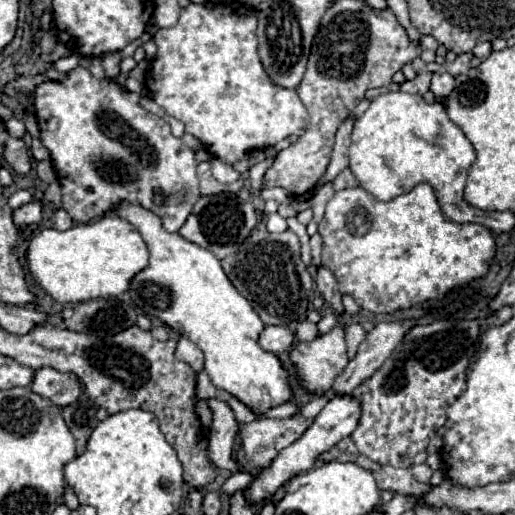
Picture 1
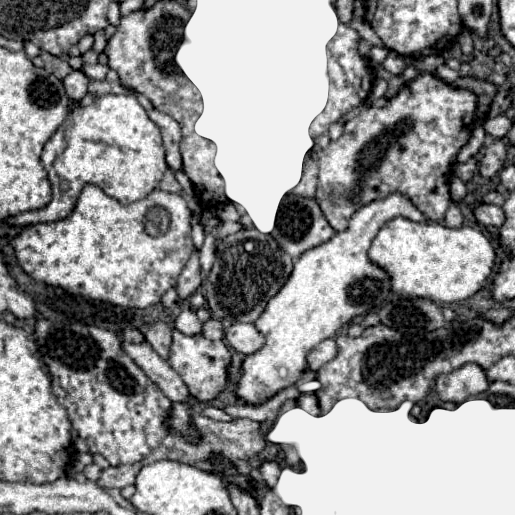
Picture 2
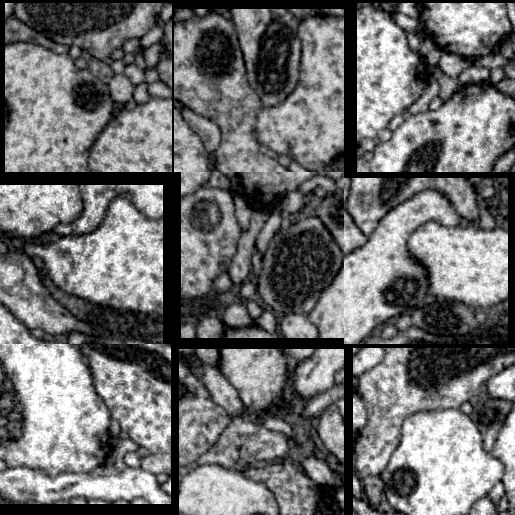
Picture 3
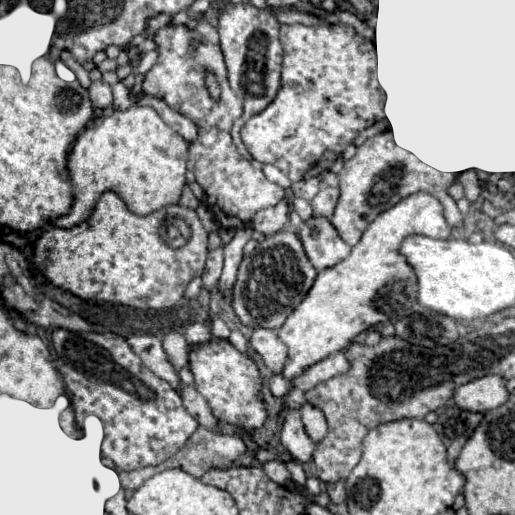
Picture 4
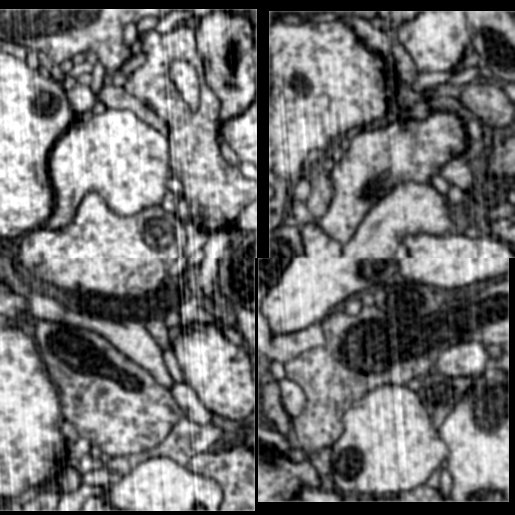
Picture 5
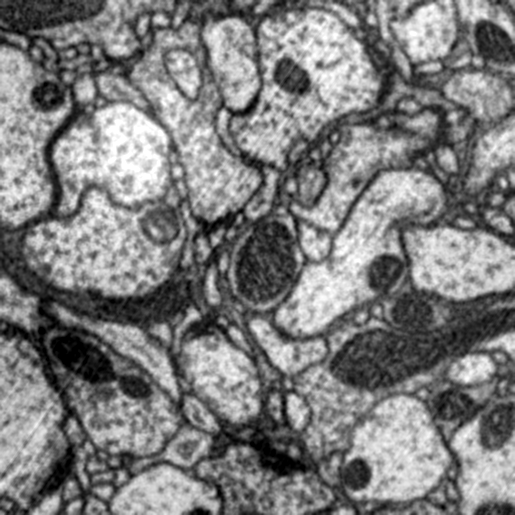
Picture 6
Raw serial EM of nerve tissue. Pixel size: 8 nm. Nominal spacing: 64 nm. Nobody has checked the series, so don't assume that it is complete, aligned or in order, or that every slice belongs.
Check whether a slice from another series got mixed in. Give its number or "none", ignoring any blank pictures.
none

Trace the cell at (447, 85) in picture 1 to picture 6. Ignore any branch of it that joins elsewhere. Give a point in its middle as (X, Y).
(85, 92)

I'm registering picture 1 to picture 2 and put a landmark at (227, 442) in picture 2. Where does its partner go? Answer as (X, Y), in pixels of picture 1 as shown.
(287, 442)

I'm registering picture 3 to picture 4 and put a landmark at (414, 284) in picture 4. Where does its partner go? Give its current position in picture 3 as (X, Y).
(430, 273)

